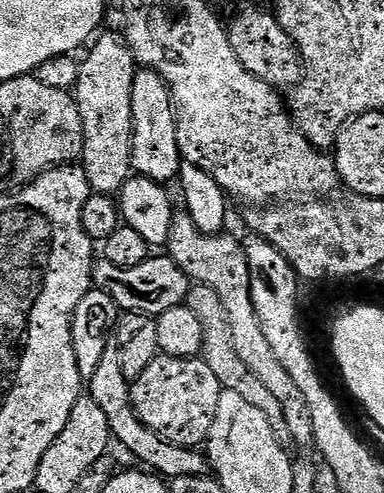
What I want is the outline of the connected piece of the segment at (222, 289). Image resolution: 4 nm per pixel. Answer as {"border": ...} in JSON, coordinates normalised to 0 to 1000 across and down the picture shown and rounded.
{"border":[[[484,430],[456,432],[453,460],[438,493],[440,521],[451,523],[456,535],[490,558],[497,574],[552,584],[552,592],[573,600],[573,617],[583,617],[589,657],[599,663],[615,718],[625,722],[625,730],[635,730],[635,738],[646,738],[656,763],[667,763],[667,771],[677,771],[677,779],[688,779],[688,787],[698,787],[698,795],[719,803],[729,836],[740,844],[740,860],[755,878],[753,890],[776,905],[815,907],[818,870],[802,811],[792,795],[781,795],[781,785],[763,775],[760,763],[750,763],[740,738],[719,730],[719,714],[708,714],[708,704],[698,700],[688,665],[677,665],[677,649],[656,617],[641,501],[628,489],[620,493],[615,485],[596,483],[591,475],[589,471],[534,475],[510,462],[510,454]]]}

